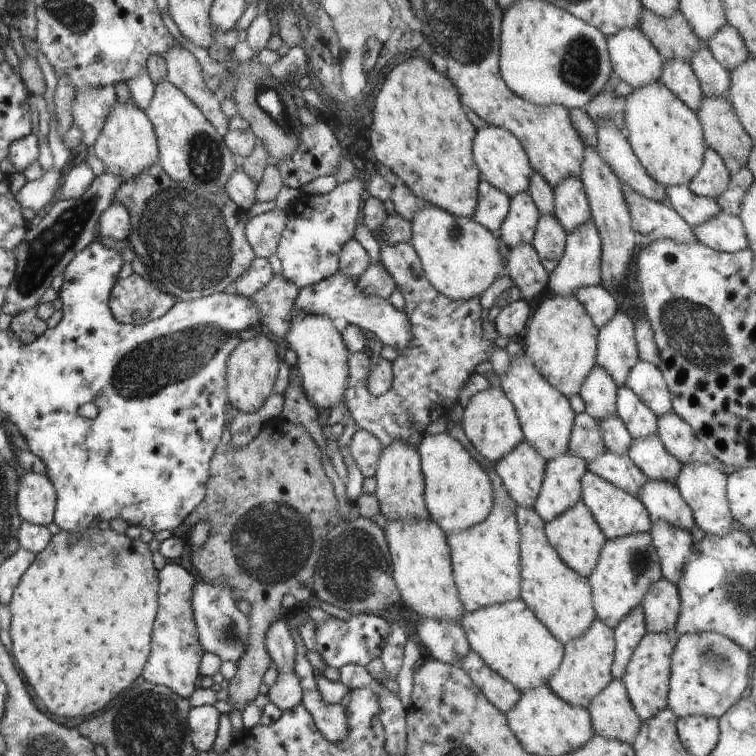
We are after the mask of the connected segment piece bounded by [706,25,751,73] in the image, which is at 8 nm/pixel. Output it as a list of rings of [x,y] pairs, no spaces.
[[[730,25],[716,32],[706,45],[712,56],[730,73],[751,56],[738,31]]]

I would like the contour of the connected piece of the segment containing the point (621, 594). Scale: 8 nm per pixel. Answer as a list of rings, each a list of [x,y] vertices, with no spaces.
[[[630,534],[614,540],[606,540],[594,572],[587,578],[591,586],[593,607],[596,616],[611,629],[620,624],[624,616],[638,608],[646,591],[654,582],[662,579],[660,559],[648,534]]]

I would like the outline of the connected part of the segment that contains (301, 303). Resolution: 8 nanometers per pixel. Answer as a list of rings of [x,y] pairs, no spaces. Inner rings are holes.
[[[338,272],[330,278],[326,278],[326,280],[321,280],[299,290],[298,296],[294,300],[294,308],[292,308],[293,318],[304,316],[304,314],[326,316],[330,320],[342,318],[348,324],[358,326],[366,334],[372,332],[372,334],[375,334],[374,337],[378,338],[382,344],[392,346],[399,353],[406,352],[406,348],[410,348],[412,334],[410,334],[410,320],[408,320],[405,311],[398,311],[384,298],[362,294],[362,290],[358,288],[356,282],[357,280],[352,280]]]

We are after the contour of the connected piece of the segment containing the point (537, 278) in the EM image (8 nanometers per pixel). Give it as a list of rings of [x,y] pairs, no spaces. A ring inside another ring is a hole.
[[[531,244],[516,246],[509,251],[505,264],[506,274],[510,276],[514,286],[520,289],[524,300],[538,297],[548,285],[549,274]]]

